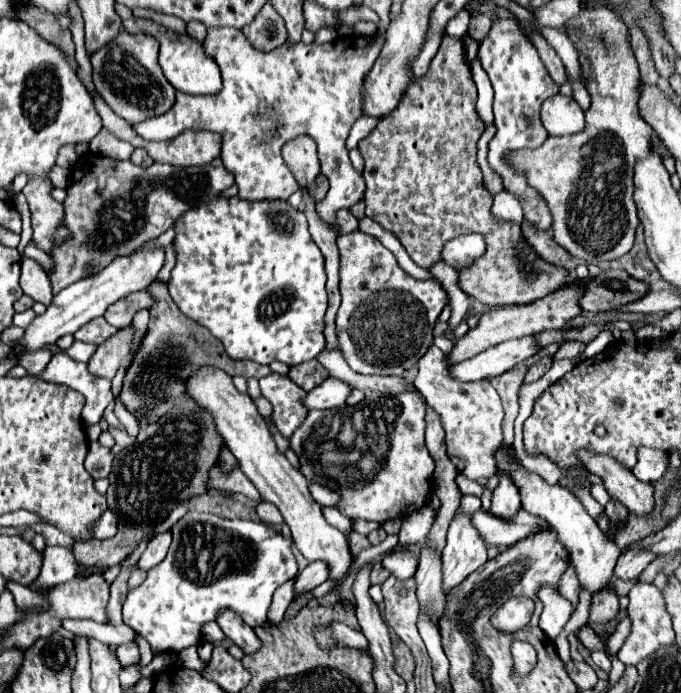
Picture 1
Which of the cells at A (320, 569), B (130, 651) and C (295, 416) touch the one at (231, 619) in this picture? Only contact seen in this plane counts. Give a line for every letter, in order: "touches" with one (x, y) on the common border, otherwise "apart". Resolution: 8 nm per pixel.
A: apart
B: apart
C: apart

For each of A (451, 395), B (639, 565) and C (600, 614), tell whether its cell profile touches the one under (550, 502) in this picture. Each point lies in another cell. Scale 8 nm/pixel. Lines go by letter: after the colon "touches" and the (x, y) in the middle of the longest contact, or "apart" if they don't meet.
A: touches (496, 460)
B: touches (614, 566)
C: touches (601, 591)

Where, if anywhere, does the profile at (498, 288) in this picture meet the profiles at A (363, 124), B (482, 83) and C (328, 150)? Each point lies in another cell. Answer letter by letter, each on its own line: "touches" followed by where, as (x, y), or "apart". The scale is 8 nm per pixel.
A: touches (368, 134)
B: touches (476, 96)
C: touches (364, 185)

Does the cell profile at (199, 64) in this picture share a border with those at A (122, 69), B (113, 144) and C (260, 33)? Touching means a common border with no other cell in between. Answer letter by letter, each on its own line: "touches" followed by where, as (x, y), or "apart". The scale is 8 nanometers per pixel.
A: touches (158, 54)
B: apart
C: apart

